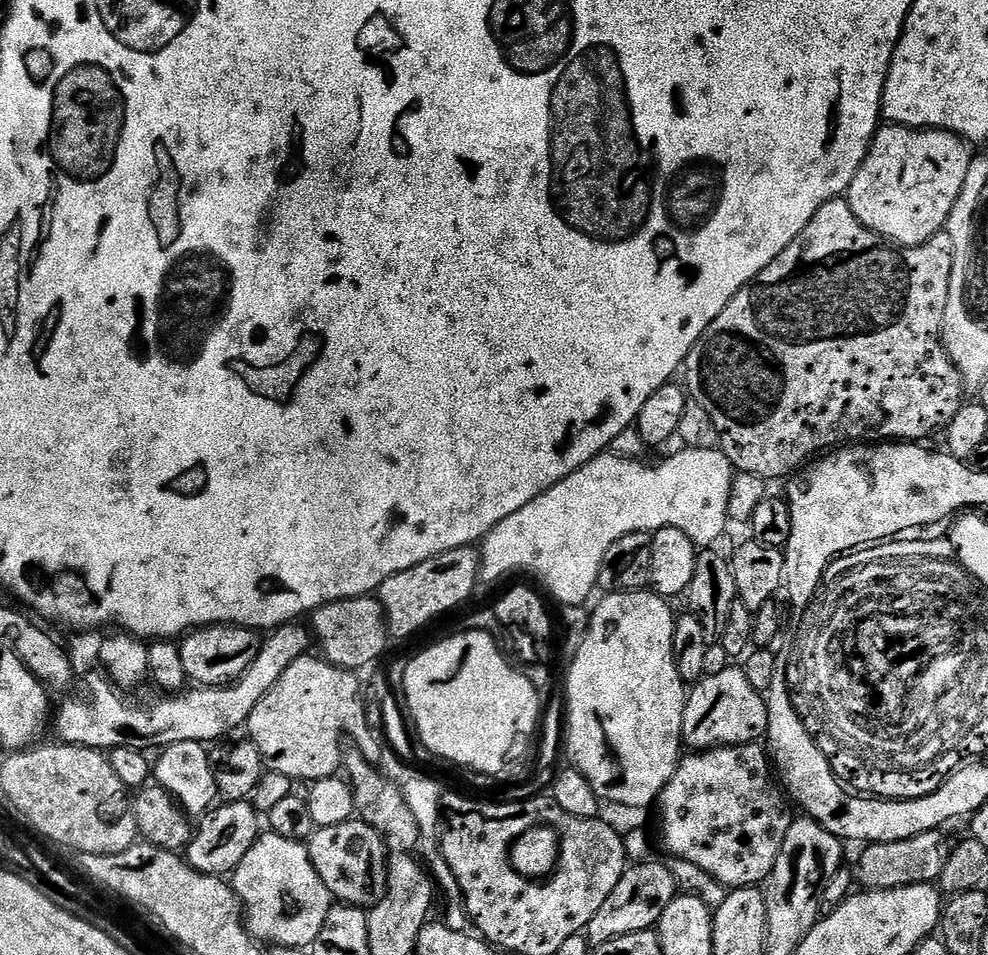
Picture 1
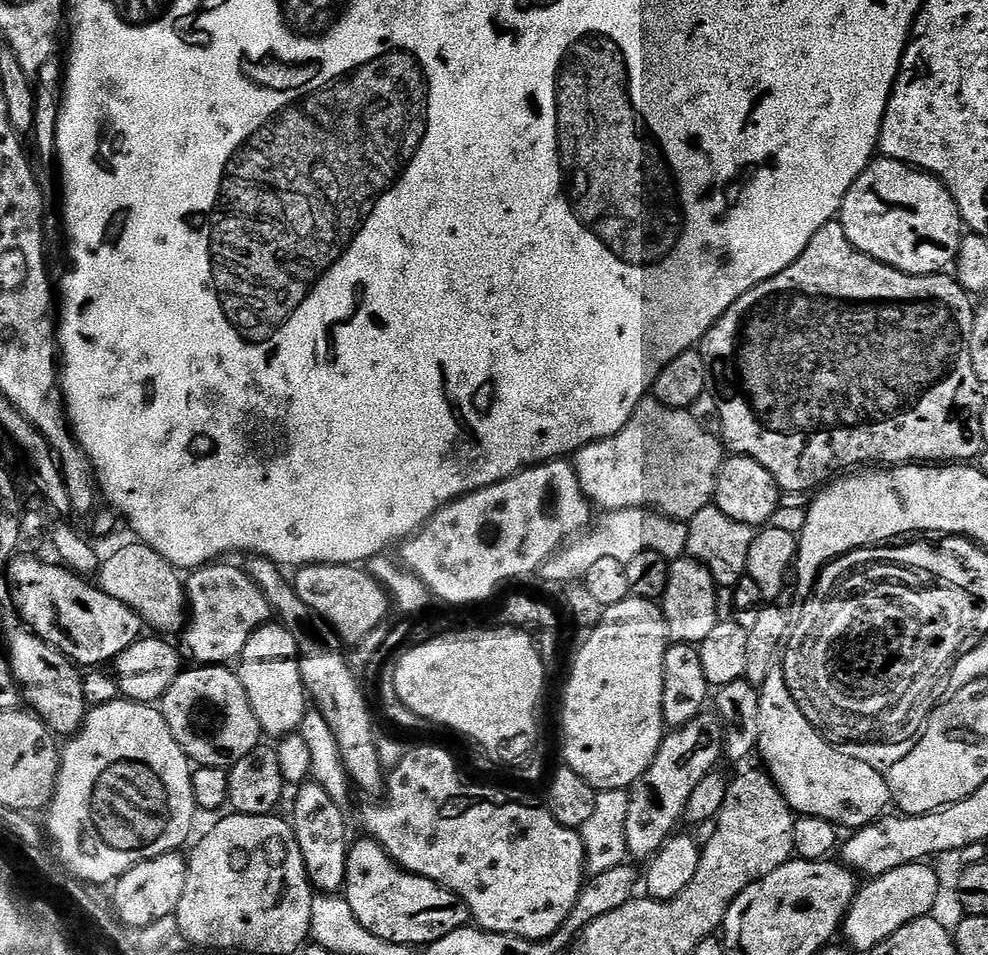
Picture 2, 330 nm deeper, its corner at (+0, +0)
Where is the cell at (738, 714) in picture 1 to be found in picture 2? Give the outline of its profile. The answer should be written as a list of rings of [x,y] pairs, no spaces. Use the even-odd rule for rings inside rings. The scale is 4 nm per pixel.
[[[701,714],[689,724],[677,727],[673,736],[667,735],[655,763],[648,768],[643,781],[635,785],[626,825],[628,850],[633,857],[647,861],[659,852],[665,840],[677,831],[676,823],[685,819],[695,787],[714,772],[720,759],[725,759],[725,725],[719,715],[708,715]]]

